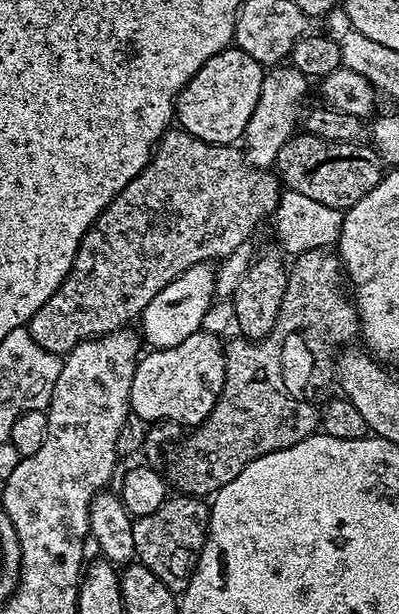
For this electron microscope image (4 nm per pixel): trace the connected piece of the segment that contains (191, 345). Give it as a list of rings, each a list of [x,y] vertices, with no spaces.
[[[198,330],[174,348],[143,354],[132,377],[130,410],[147,421],[170,419],[181,425],[203,423],[212,413],[218,395],[226,384],[224,343],[211,332]]]

